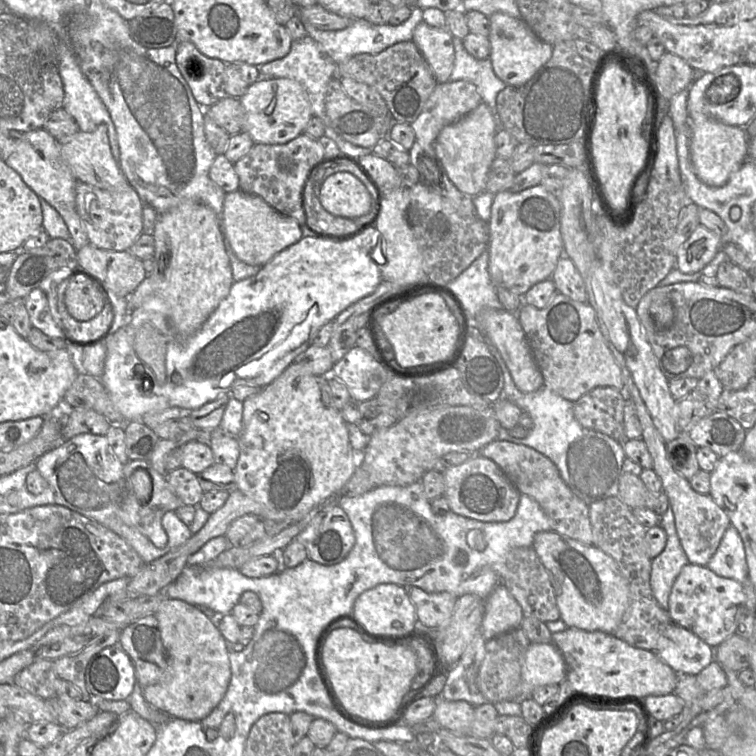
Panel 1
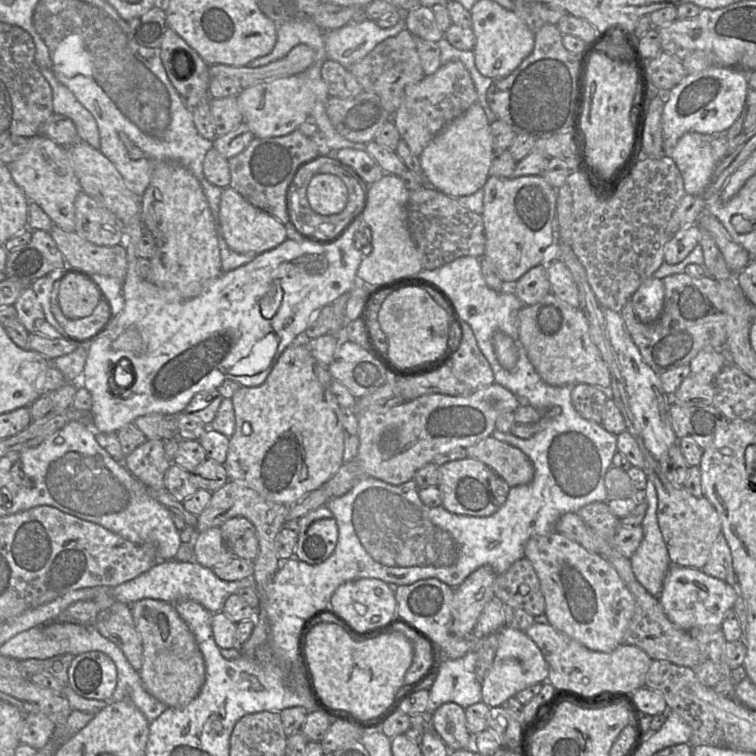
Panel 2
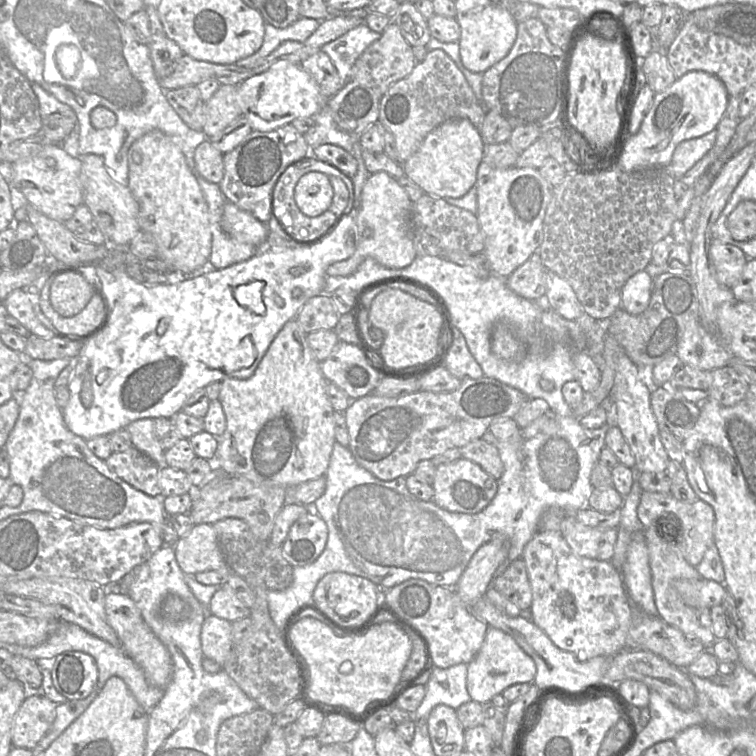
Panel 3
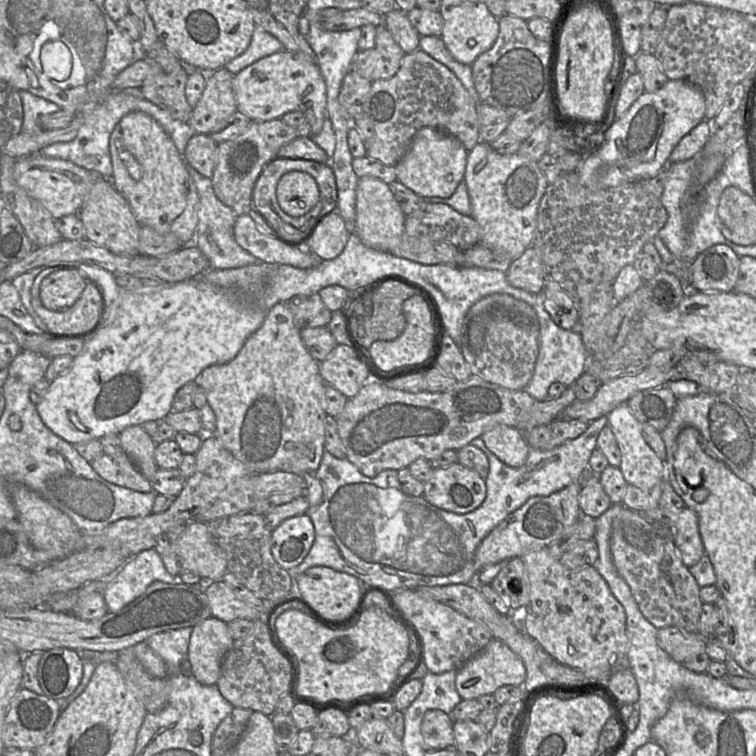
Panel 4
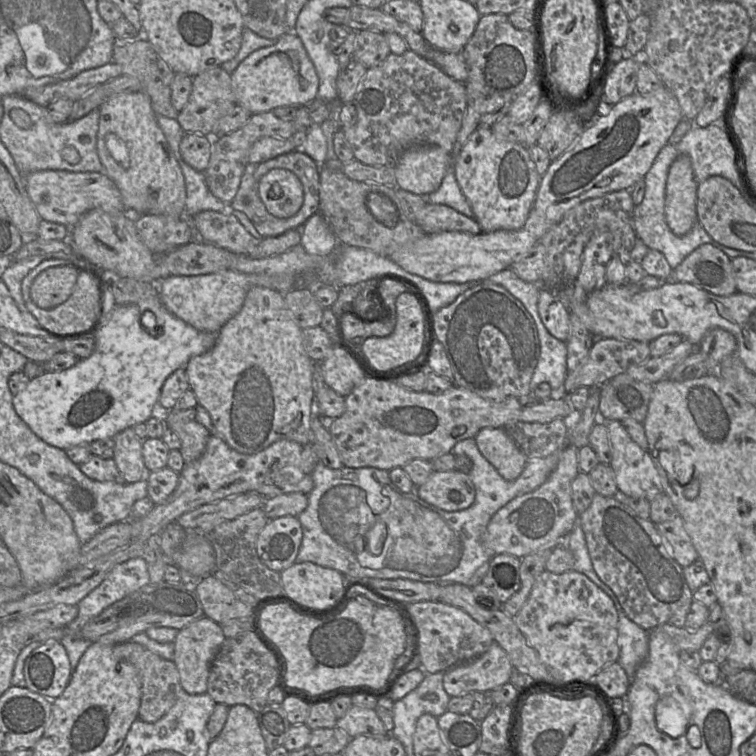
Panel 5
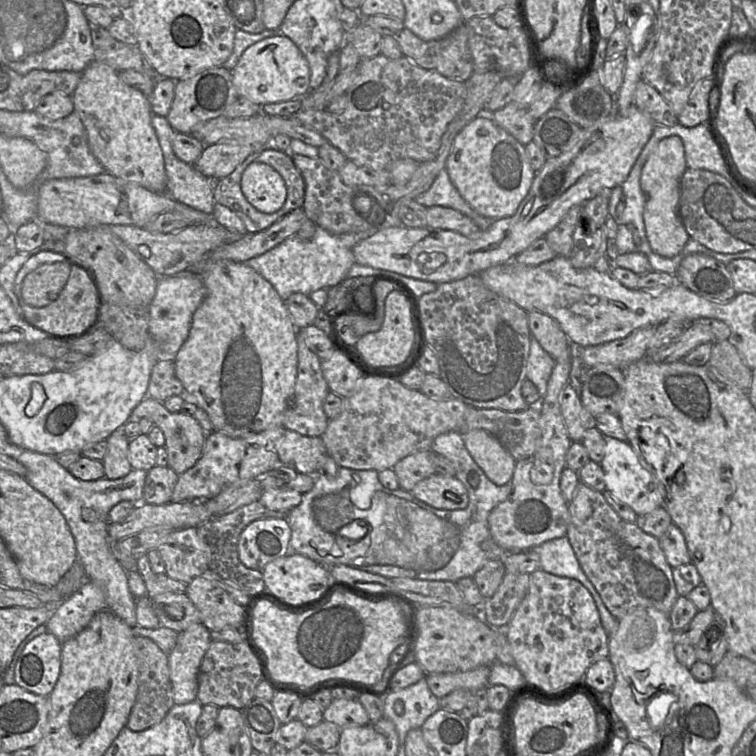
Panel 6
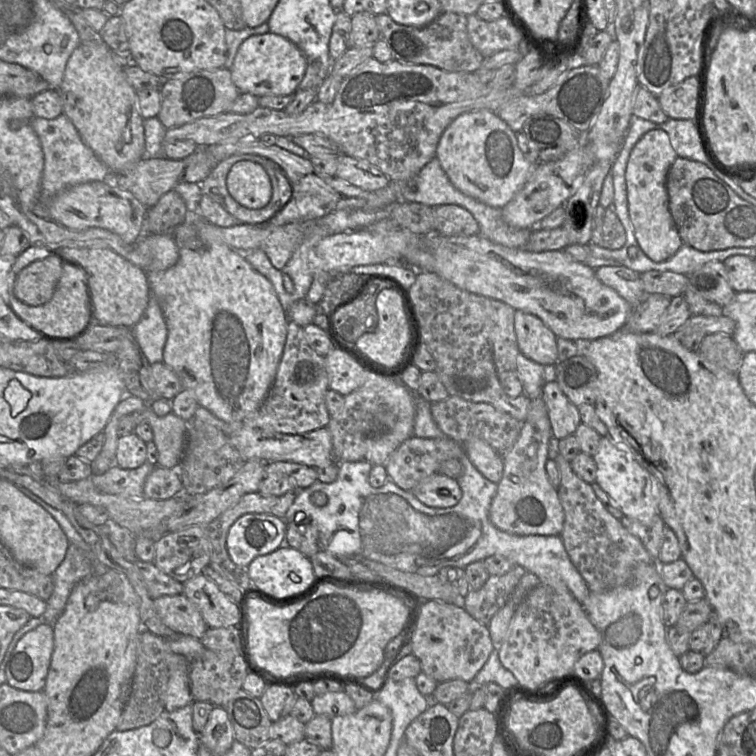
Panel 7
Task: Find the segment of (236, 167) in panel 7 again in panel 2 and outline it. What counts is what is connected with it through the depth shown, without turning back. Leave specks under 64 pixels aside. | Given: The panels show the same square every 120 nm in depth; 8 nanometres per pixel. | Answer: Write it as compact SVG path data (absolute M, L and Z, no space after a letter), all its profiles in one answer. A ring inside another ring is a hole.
M318 173L308 184L307 200L311 208L318 214L338 214L348 203L349 188L338 175Z

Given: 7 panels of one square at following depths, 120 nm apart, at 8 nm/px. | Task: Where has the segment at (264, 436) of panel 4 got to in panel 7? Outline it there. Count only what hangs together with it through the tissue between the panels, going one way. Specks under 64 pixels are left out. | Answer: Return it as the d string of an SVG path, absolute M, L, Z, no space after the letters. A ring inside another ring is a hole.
M199 213L189 215L186 221L171 231L170 234L174 237L179 250L179 258L172 267L161 271L146 272L151 296L155 297L160 305L168 330L162 362L174 371L179 377L183 389L192 393L199 406L206 408L227 423L240 423L261 406L273 385L286 342L289 319L271 282L250 265L244 252L231 248L221 240L207 240L198 236L195 223L199 220L205 220L199 217Z

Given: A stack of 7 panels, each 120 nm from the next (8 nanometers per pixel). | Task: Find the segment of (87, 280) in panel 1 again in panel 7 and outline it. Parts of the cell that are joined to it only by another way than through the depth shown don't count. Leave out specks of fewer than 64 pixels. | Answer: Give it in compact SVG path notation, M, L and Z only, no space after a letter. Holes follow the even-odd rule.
M54 253L26 266L17 275L14 296L28 306L41 306L52 298L63 263Z

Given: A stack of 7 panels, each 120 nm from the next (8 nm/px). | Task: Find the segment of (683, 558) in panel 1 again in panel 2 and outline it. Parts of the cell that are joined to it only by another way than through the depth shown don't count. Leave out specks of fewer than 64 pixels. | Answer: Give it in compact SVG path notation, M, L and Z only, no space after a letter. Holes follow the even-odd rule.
M649 478L643 490L643 501L647 503L646 514L641 523L644 536L630 562L638 582L652 596L658 597L671 567L671 561L657 521L656 488Z

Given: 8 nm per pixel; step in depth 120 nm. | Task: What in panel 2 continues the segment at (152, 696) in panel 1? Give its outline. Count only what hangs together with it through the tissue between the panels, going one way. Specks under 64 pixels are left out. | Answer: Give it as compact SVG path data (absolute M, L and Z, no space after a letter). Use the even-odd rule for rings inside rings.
M141 599L128 605L136 629L142 639L143 664L139 670L139 675L145 689L167 707L183 708L187 706L199 694L206 676L205 661L193 633L176 611L174 603L154 599Z

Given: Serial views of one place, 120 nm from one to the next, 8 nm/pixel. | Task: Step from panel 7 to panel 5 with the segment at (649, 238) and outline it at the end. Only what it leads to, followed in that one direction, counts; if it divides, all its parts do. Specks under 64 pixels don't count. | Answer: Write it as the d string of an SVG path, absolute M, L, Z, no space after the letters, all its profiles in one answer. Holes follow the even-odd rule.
M679 155L666 181L665 219L677 236L687 234L697 221L697 187L689 156Z

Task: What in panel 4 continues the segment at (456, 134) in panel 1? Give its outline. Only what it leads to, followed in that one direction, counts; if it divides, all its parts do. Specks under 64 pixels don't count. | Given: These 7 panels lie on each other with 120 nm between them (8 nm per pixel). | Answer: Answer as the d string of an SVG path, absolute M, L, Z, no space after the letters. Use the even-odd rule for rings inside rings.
M431 127L417 131L411 144L395 166L397 181L424 198L449 198L464 180L468 150L454 136Z

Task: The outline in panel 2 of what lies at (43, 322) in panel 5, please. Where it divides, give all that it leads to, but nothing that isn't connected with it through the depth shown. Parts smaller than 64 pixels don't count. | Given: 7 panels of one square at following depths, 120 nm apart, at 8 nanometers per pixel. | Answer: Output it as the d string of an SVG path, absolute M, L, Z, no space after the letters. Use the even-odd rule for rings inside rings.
M58 280L53 286L50 304L51 312L62 327L64 336L77 339L90 339L97 336L108 321L111 307L109 302L101 297L90 315L84 318L70 319L64 315L59 305L59 284Z

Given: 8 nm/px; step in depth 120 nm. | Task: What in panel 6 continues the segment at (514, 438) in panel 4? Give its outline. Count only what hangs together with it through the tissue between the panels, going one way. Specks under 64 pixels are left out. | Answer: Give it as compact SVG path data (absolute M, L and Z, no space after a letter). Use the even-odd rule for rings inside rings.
M474 429L462 437L471 457L490 481L497 486L511 481L516 460L496 437L482 429Z

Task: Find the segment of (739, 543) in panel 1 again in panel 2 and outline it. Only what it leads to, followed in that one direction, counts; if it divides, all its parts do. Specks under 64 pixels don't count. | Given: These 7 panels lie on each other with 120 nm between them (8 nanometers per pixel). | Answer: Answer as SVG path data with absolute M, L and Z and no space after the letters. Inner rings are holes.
M720 533L713 542L709 558L702 568L702 571L705 574L720 579L731 586L738 583L733 566L731 550L722 533Z

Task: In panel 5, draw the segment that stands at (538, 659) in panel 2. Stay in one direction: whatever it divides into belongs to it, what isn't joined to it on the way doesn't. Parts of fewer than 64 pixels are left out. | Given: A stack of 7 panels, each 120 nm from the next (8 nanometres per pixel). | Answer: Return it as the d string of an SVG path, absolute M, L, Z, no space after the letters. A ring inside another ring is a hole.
M494 642L482 655L445 671L443 687L451 697L474 691L490 692L509 682L513 671L507 653Z

